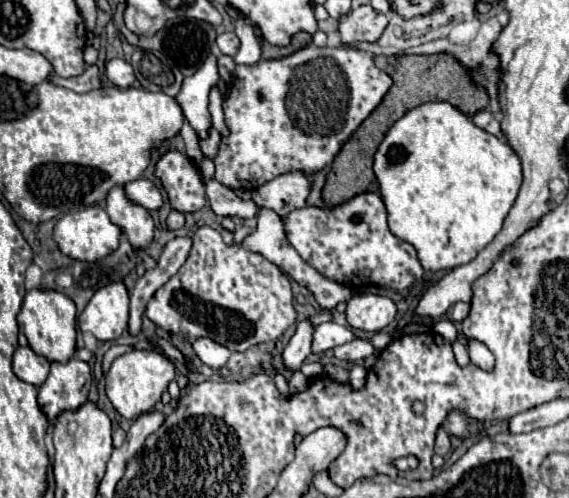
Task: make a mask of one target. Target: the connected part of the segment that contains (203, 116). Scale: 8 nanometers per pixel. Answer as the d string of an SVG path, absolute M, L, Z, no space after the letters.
M208 55L204 65L192 77L184 79L182 89L176 95L178 105L182 107L194 131L200 133L200 137L208 135L208 127L210 127L208 93L210 93L210 87L218 81L220 77L218 77L218 67L216 67L216 57Z

